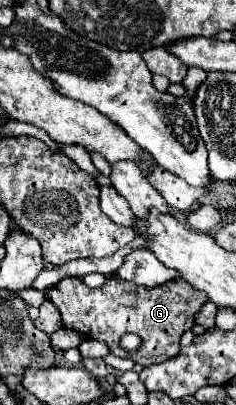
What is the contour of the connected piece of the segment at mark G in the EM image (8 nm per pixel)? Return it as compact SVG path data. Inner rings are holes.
M69 278L49 288L49 300L61 312L61 322L67 330L75 330L85 338L105 342L119 358L129 358L141 366L151 366L179 354L179 338L193 326L193 316L199 312L201 304L205 304L207 296L195 288L189 288L185 280L163 284L161 288L137 288L137 284L125 284L123 280L111 278L109 284L93 290L81 280ZM127 332L141 336L143 344L137 352L125 352L119 346L121 336Z

